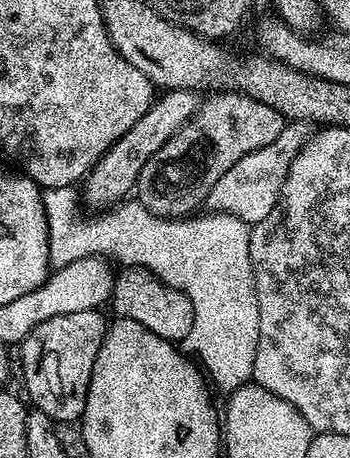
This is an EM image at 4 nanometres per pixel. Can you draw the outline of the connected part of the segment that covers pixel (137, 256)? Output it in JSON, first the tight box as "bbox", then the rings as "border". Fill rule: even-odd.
{"bbox":[43,187,260,393],"border":[[[74,187],[47,188],[43,192],[51,264],[66,267],[75,259],[99,256],[118,261],[122,267],[163,267],[171,271],[169,282],[187,295],[195,309],[195,321],[180,343],[181,350],[197,360],[209,382],[223,393],[251,382],[260,337],[260,313],[248,250],[251,226],[231,214],[211,211],[169,219],[153,214],[136,199],[123,200],[87,219],[80,211],[82,199],[76,192]]]}

